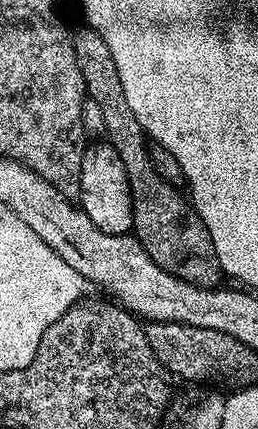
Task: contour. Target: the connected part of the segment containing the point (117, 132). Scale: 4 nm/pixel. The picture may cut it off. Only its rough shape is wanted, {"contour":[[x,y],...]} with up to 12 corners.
{"contour":[[76,29],[88,99],[131,189],[135,238],[194,286],[225,275],[209,228],[166,182],[98,30]]}

